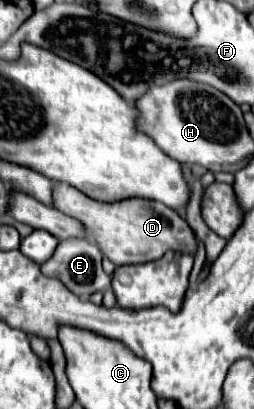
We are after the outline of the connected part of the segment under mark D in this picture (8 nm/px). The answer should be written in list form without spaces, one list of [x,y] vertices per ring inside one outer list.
[[[53,181],[53,207],[77,219],[85,229],[85,237],[95,241],[103,255],[115,265],[155,261],[161,259],[169,249],[191,255],[195,253],[195,237],[187,221],[179,217],[177,211],[165,207],[163,203],[153,203],[151,199],[121,199],[121,203],[101,203],[89,199],[67,183]]]

